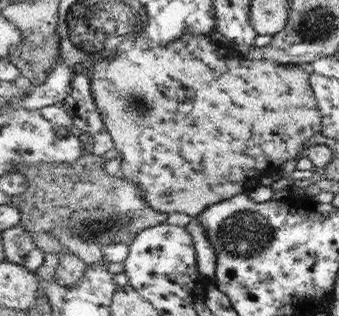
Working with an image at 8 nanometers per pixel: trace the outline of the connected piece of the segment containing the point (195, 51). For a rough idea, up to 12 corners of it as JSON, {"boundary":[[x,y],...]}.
{"boundary":[[210,35],[91,67],[121,174],[197,218],[300,159],[310,75]]}

